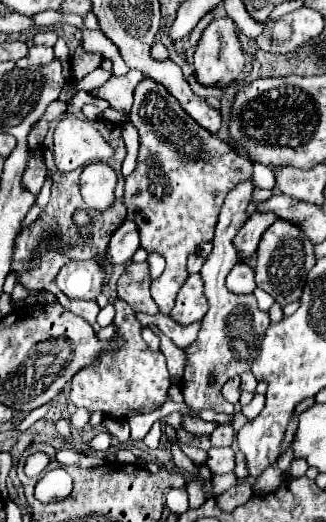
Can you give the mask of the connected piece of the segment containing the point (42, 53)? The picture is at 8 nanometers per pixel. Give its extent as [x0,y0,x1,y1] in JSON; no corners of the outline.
[17,46,55,68]

